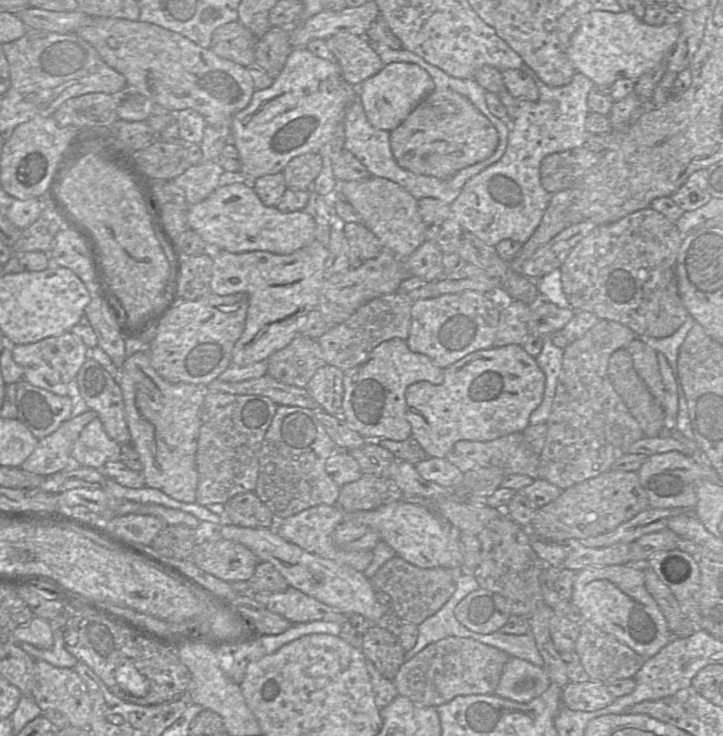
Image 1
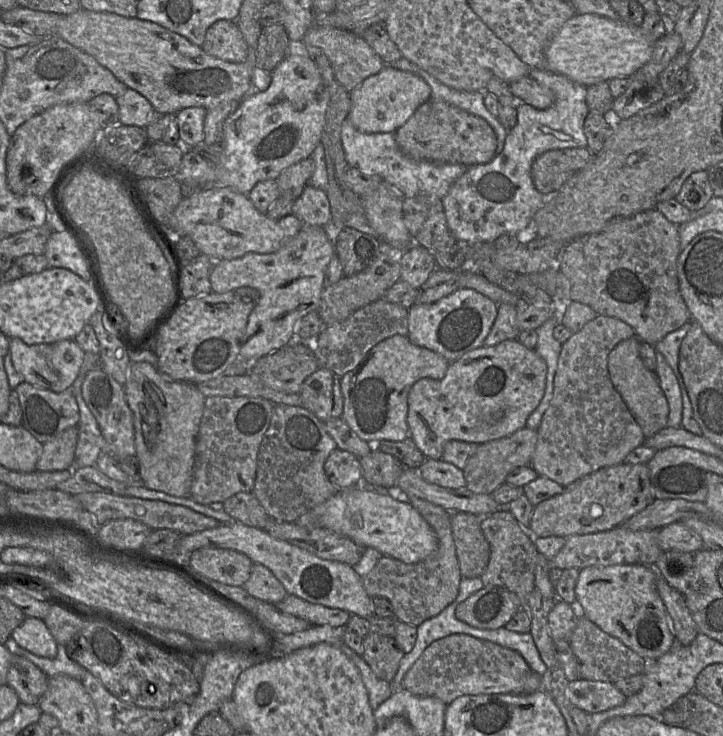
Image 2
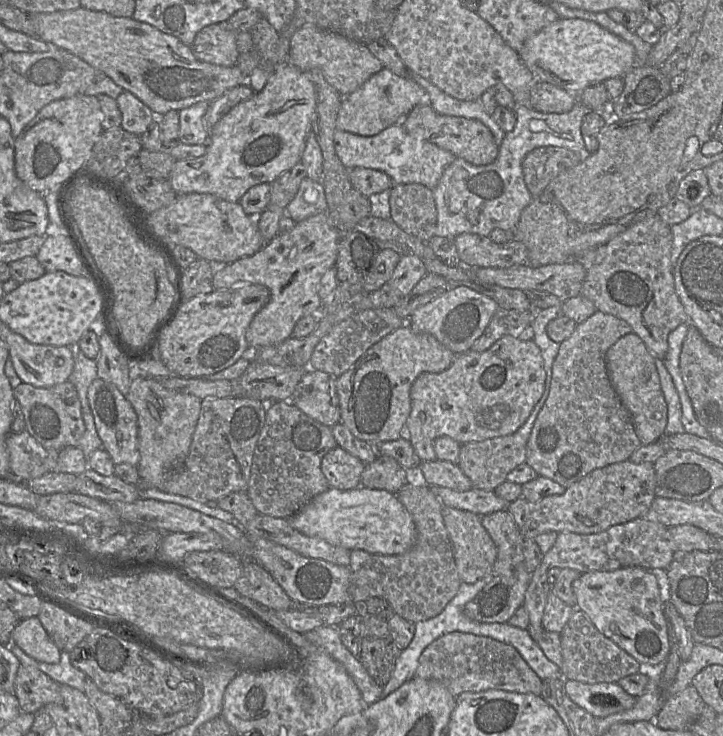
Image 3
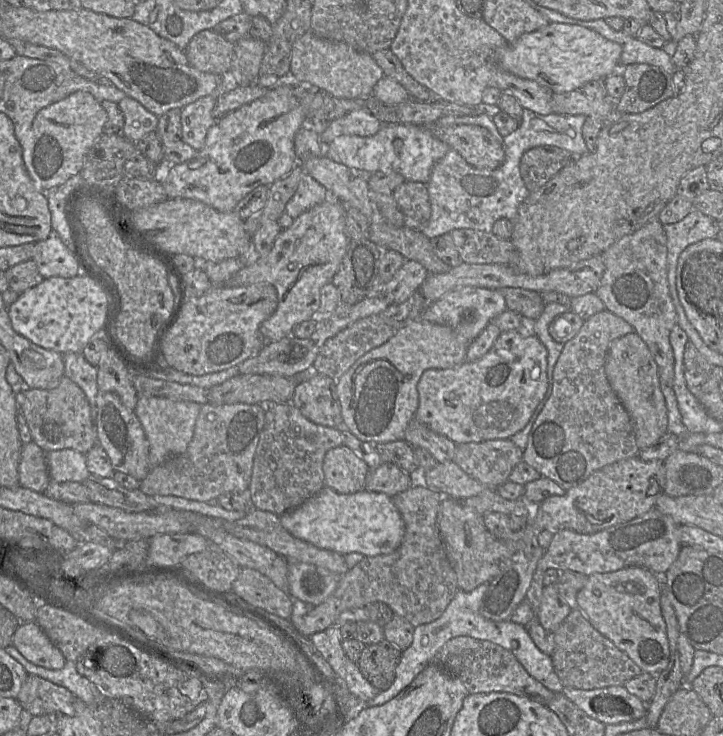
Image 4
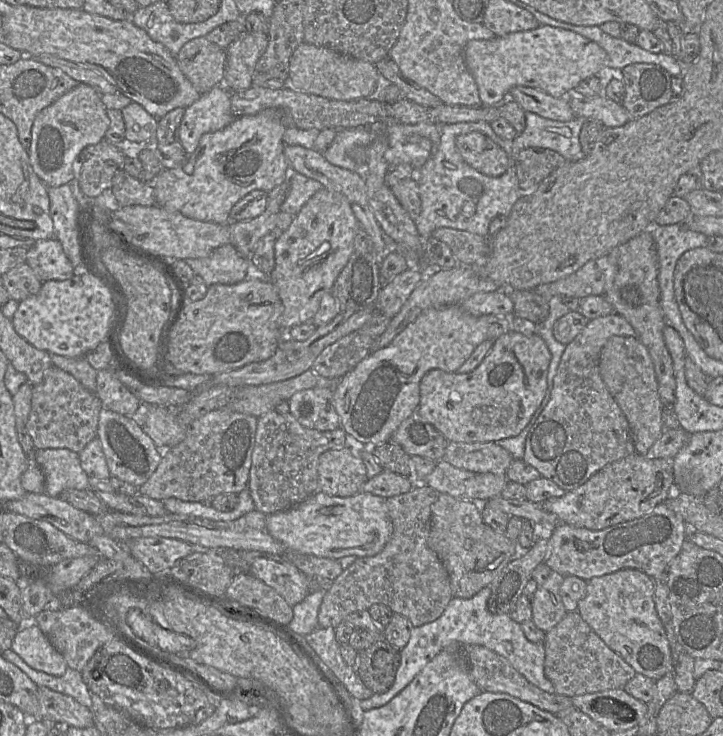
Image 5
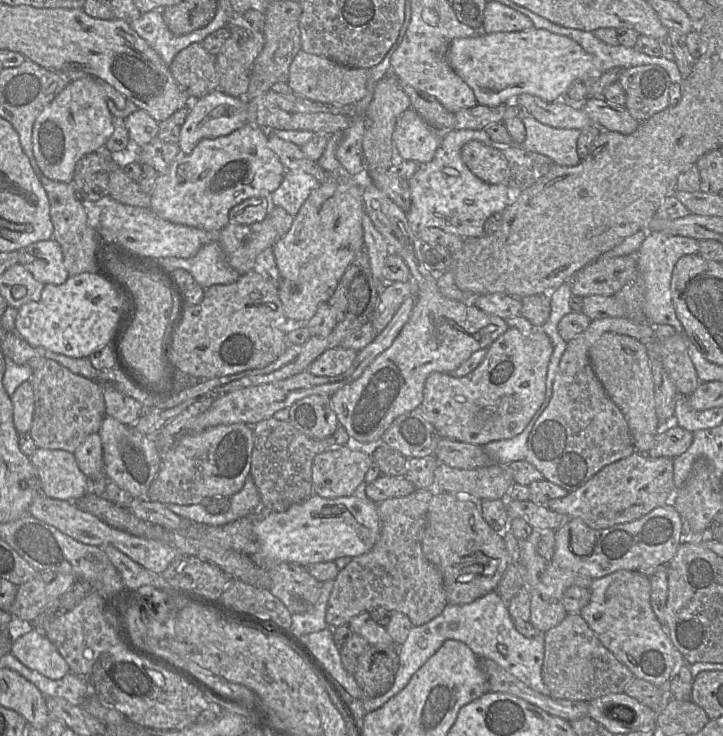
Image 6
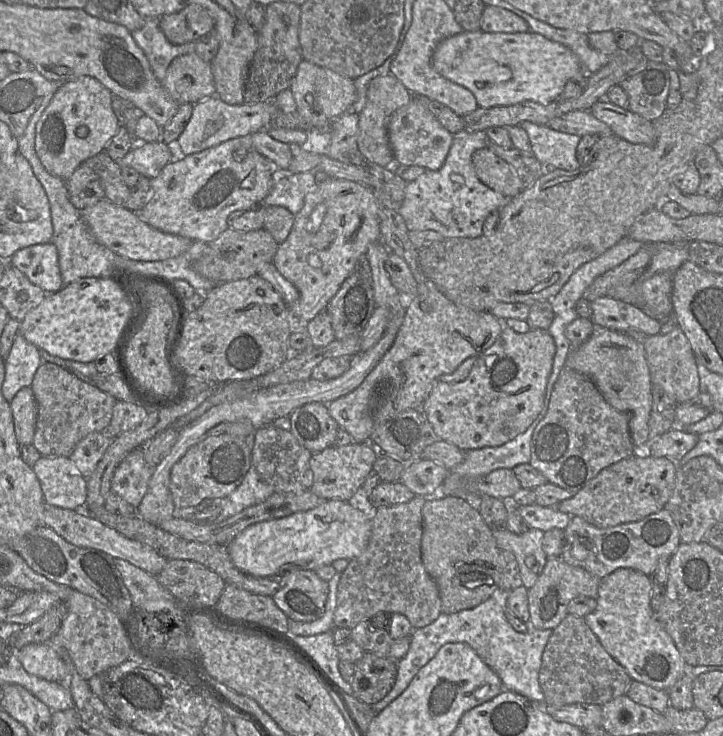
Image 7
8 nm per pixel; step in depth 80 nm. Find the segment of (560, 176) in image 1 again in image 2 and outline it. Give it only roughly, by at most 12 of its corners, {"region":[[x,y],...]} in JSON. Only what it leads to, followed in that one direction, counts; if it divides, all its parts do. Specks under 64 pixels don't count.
{"region":[[588,147],[546,151],[533,184],[555,193],[594,156]]}

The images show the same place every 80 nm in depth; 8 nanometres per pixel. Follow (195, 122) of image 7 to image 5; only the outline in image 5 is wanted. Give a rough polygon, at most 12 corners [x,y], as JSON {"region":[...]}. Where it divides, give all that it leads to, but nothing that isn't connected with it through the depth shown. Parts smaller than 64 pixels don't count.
{"region":[[217,85],[185,108],[187,155],[203,134],[229,125],[231,93]]}

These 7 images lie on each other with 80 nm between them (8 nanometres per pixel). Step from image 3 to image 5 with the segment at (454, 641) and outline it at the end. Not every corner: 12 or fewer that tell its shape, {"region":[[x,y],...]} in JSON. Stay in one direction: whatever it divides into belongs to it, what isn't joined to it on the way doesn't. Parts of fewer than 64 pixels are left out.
{"region":[[480,645],[463,646],[480,692],[507,693],[553,715],[573,706],[547,693],[506,658]]}

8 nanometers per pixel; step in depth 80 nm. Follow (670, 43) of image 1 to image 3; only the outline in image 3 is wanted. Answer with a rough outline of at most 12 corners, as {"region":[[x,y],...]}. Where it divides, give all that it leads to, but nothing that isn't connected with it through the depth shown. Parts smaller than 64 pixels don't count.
{"region":[[567,18],[528,38],[537,81],[580,94],[636,65],[634,47]]}

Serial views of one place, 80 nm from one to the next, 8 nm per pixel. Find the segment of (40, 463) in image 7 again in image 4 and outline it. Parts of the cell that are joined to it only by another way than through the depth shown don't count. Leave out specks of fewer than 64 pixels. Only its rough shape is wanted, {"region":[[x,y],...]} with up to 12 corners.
{"region":[[65,448],[46,453],[50,480],[84,483],[86,455]]}

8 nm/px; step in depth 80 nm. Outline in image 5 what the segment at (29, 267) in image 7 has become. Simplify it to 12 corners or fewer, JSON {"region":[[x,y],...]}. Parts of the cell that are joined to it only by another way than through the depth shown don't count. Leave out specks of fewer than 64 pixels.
{"region":[[55,237],[28,247],[42,283],[67,280],[74,267]]}

